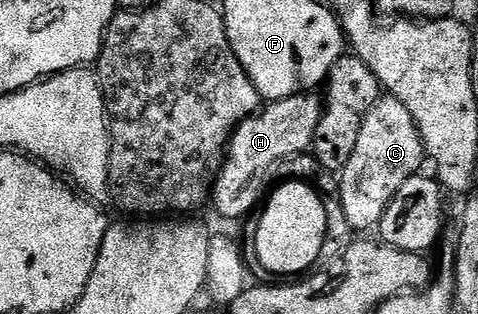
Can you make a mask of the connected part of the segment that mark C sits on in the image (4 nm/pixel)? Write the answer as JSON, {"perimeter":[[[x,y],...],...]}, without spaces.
{"perimeter":[[[383,96],[358,127],[349,153],[347,163],[342,163],[343,175],[339,178],[343,218],[355,230],[374,231],[385,208],[389,208],[393,196],[397,196],[397,188],[422,171],[419,169],[425,163],[423,136],[409,108],[401,100]]]}

